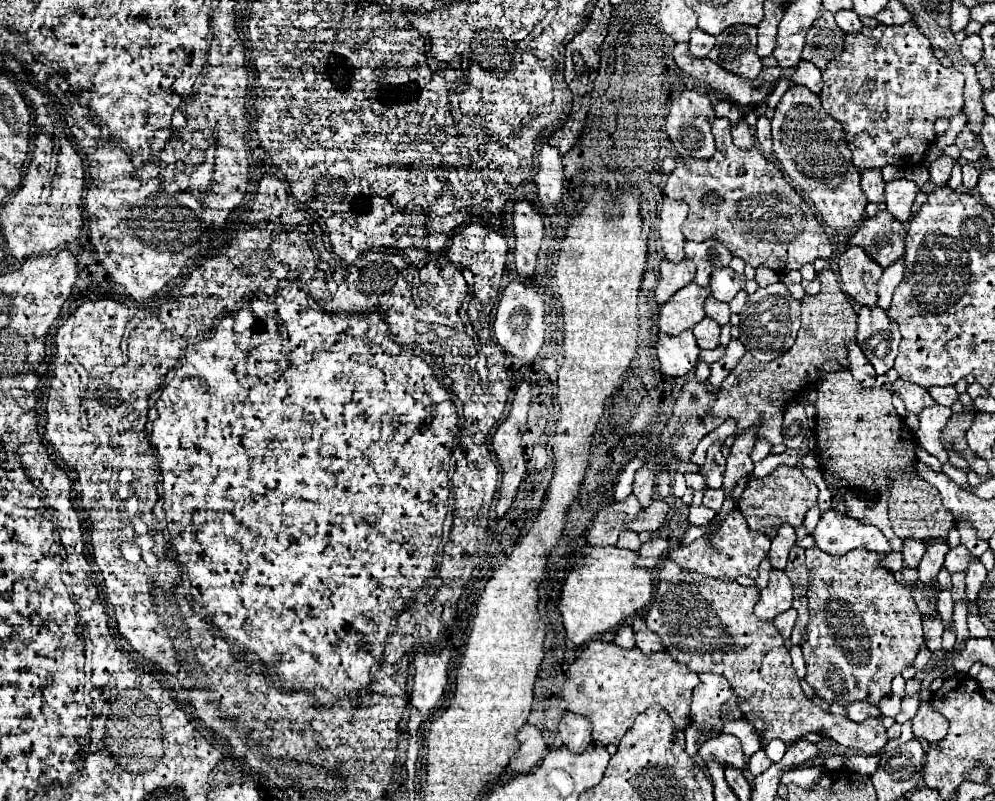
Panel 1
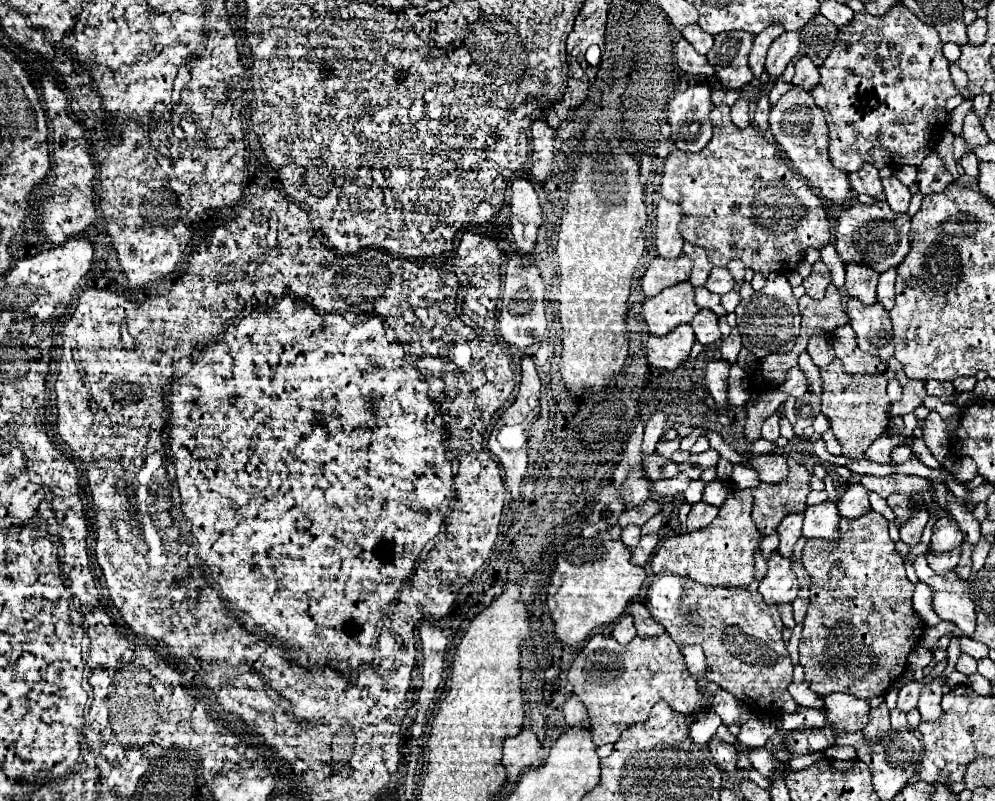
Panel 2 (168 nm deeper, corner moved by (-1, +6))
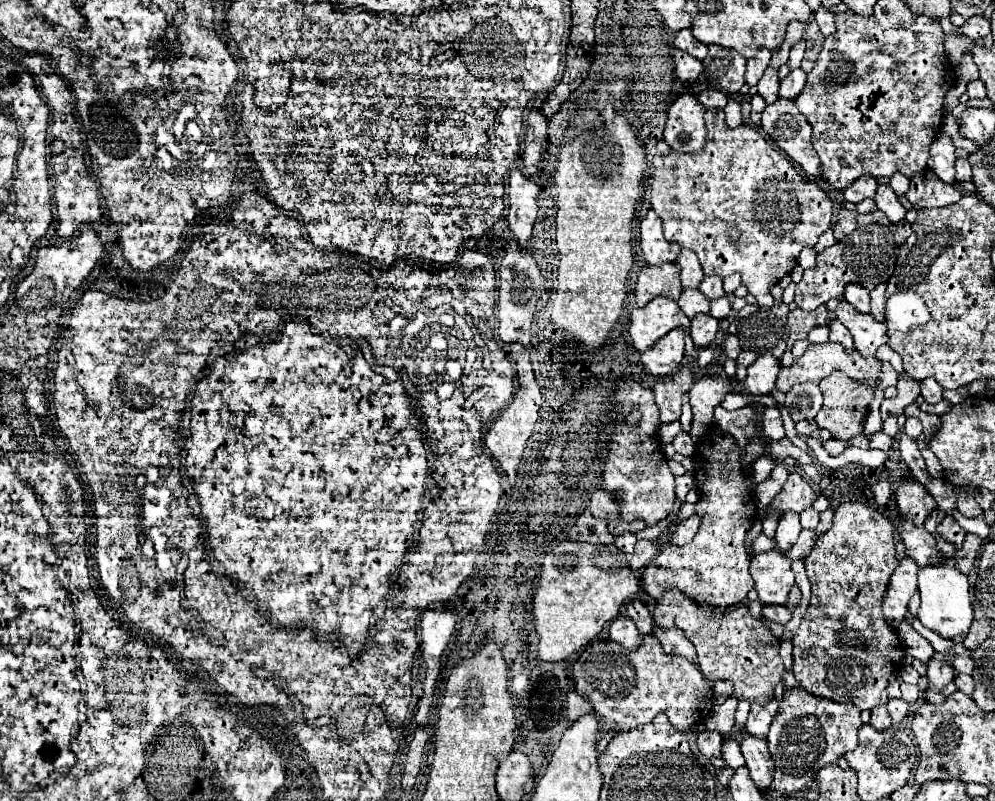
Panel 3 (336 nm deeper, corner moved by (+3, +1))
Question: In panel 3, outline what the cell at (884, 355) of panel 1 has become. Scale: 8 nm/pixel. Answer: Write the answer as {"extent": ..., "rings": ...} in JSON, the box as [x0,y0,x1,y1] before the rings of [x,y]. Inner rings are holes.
{"extent":[836,301,888,357],"rings":[[[840,301],[836,307],[836,317],[846,325],[854,337],[854,347],[864,357],[876,355],[876,349],[888,341],[886,323],[874,321],[872,315],[858,313],[848,301]]]}

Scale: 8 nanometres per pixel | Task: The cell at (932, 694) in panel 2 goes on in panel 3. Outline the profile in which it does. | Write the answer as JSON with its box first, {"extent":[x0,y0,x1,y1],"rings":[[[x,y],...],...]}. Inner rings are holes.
{"extent":[928,653,954,691],"rings":[[[934,653],[928,661],[928,679],[930,679],[930,691],[942,691],[952,679],[954,679],[954,667],[948,655]]]}

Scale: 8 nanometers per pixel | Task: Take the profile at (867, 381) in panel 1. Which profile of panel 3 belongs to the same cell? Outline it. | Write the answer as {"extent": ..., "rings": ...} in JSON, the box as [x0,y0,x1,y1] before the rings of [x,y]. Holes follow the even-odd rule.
{"extent":[828,319,854,353],"rings":[[[832,319],[832,321],[828,323],[828,327],[830,327],[830,341],[842,343],[842,345],[846,347],[846,351],[852,353],[854,345],[852,345],[852,335],[850,335],[850,331],[848,331],[838,319]]]}

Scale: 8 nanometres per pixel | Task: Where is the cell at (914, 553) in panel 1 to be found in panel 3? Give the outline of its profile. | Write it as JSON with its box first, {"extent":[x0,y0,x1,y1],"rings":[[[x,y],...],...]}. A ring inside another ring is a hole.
{"extent":[894,479,936,525],"rings":[[[904,479],[894,489],[896,505],[904,513],[906,519],[912,519],[914,525],[924,525],[926,517],[936,509],[936,501],[932,501],[928,489],[914,479]]]}

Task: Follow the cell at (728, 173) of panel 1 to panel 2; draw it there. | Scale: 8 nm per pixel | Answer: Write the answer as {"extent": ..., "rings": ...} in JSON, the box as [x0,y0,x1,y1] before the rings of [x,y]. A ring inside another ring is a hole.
{"extent":[660,104,830,276],"rings":[[[728,104],[714,106],[710,120],[714,126],[714,136],[706,148],[696,154],[684,150],[674,150],[672,160],[664,164],[664,178],[660,192],[666,200],[678,202],[682,206],[680,234],[686,242],[702,246],[714,266],[726,266],[728,260],[738,258],[752,268],[768,276],[770,272],[792,272],[798,262],[804,260],[808,248],[824,248],[830,244],[830,224],[824,210],[824,202],[814,194],[804,180],[788,166],[780,148],[762,136],[756,128],[738,128],[730,120],[724,126],[724,114],[730,114]]]}

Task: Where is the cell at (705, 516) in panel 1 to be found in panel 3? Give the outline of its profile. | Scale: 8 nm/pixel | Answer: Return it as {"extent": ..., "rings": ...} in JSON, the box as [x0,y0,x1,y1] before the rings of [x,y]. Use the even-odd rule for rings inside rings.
{"extent":[674,515,702,545],"rings":[[[692,515],[686,521],[682,521],[676,527],[676,531],[674,531],[674,545],[686,545],[686,543],[690,543],[694,539],[694,535],[698,533],[698,529],[700,529],[700,521],[702,519],[698,515]]]}

